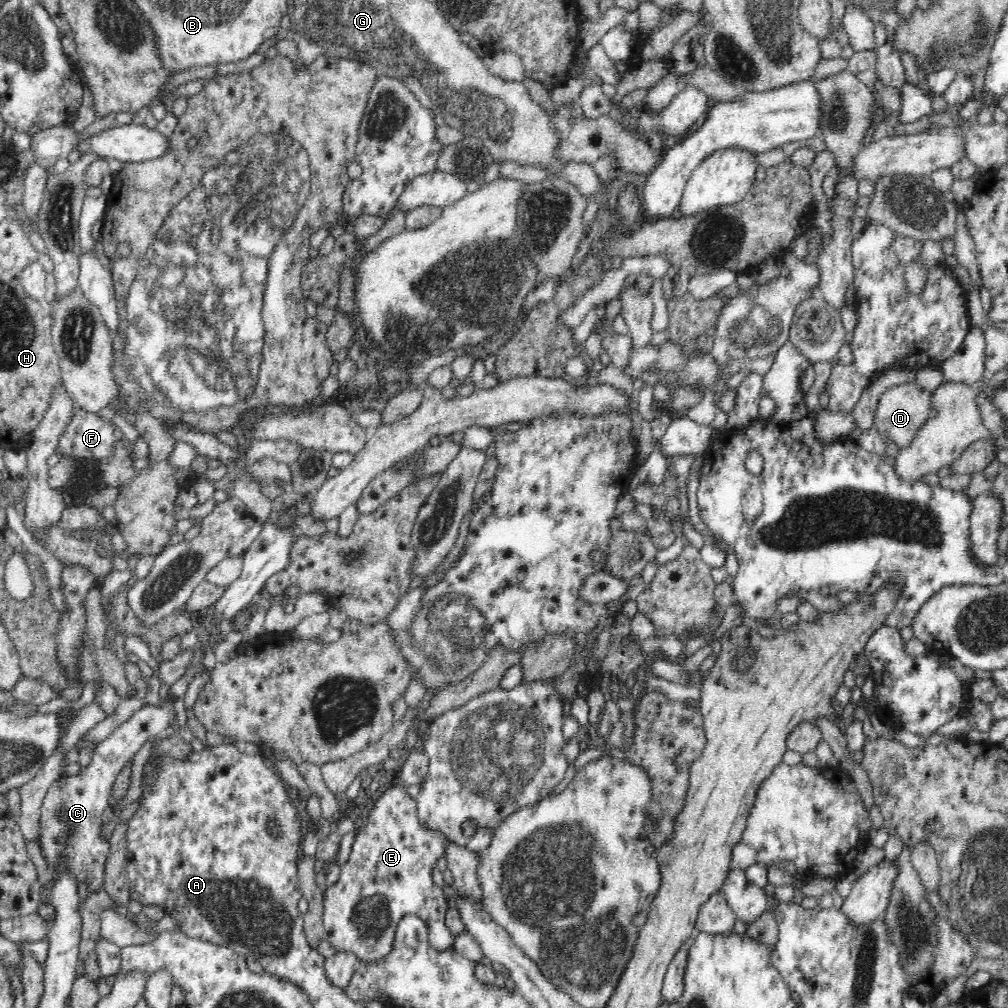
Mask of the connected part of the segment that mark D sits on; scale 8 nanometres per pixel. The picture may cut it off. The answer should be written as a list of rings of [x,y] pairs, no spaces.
[[[912,382],[893,386],[880,395],[873,424],[885,444],[891,444],[895,449],[900,450],[912,443],[932,414],[932,394],[932,391],[923,390]]]

